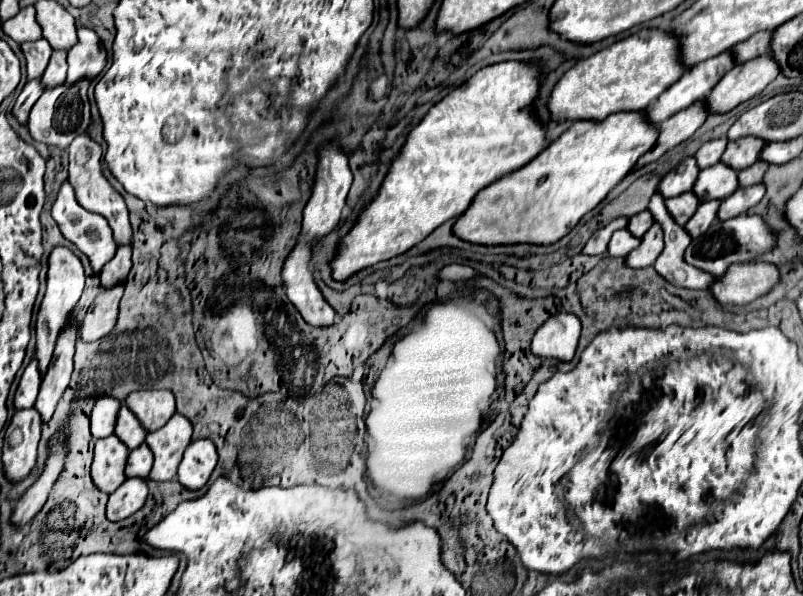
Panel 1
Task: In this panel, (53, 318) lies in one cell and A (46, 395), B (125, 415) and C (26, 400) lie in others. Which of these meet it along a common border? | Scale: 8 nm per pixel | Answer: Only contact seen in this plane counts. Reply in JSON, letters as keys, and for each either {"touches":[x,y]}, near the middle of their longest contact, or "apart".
{"A":{"touches":[55,347]},"B":"apart","C":{"touches":[37,367]}}

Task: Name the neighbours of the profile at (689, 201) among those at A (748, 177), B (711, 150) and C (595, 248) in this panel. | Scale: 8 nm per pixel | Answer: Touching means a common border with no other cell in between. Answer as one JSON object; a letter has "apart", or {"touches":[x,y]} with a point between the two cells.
{"A":"apart","B":"apart","C":"apart"}

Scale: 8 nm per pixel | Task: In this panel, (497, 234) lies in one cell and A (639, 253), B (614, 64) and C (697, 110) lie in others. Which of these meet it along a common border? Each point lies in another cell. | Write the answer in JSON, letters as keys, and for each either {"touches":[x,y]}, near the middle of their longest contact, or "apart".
{"A":"apart","B":{"touches":[608,115]},"C":{"touches":[649,149]}}

